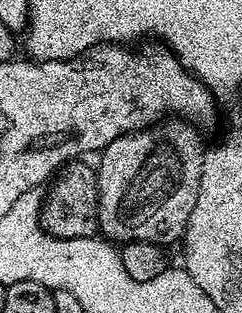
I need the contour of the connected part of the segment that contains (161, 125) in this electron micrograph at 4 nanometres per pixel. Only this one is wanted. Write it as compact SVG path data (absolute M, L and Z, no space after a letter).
M168 118L163 122L157 122L150 128L139 128L136 132L128 132L125 136L114 138L114 142L110 142L99 153L98 159L100 164L95 165L96 169L96 189L100 197L96 203L96 214L98 217L98 228L101 233L109 241L112 242L139 242L142 244L159 244L161 246L169 246L181 239L188 225L190 218L190 210L194 210L194 202L198 202L198 182L202 178L202 162L206 151L206 144L200 141L201 129L197 125L179 118Z

